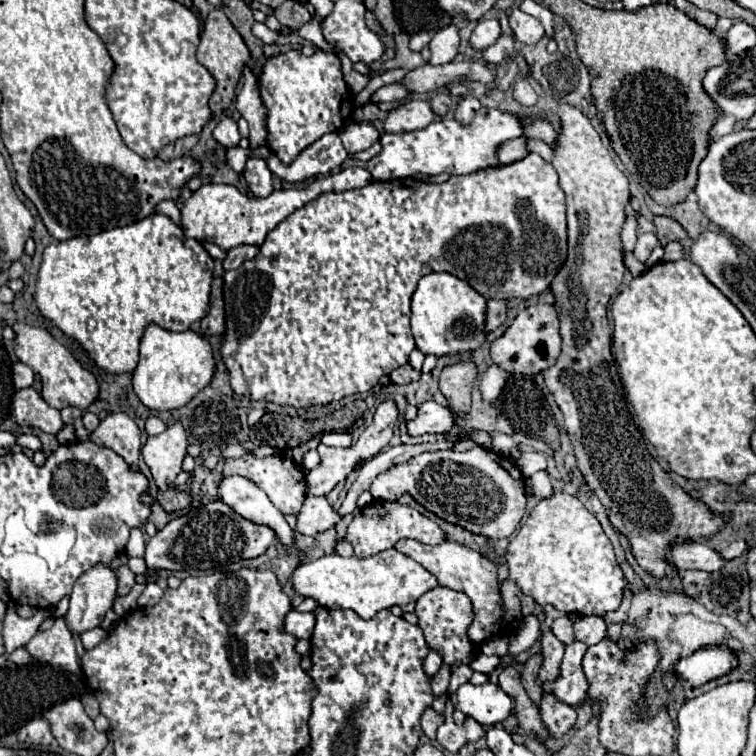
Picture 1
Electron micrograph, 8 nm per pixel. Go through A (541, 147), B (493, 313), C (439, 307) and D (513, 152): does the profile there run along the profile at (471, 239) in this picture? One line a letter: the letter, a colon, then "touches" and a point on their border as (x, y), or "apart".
A: touches (540, 156)
B: touches (498, 298)
C: touches (415, 288)
D: touches (515, 160)

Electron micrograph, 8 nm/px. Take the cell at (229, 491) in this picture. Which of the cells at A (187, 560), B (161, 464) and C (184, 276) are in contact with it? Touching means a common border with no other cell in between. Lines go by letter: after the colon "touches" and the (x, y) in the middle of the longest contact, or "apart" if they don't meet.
A: touches (246, 518)
B: apart
C: apart

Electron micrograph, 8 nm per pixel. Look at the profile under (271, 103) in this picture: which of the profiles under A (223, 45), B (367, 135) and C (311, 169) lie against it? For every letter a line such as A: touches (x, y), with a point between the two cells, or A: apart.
A: apart
B: touches (344, 124)
C: touches (301, 150)

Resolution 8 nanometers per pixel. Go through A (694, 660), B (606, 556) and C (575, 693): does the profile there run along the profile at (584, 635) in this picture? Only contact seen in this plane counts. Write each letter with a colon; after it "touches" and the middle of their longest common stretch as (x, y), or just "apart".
A: apart
B: touches (593, 614)
C: touches (581, 642)

